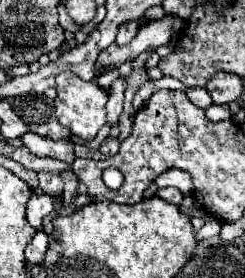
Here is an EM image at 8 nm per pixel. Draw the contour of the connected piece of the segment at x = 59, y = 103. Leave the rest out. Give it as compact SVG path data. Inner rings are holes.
M59 74L57 76L57 98L55 98L55 116L57 120L71 130L71 134L79 136L81 140L89 142L97 136L99 128L107 122L107 110L105 110L105 102L107 102L107 92L103 88L99 88L93 82L85 82L79 80L79 76L75 74Z

